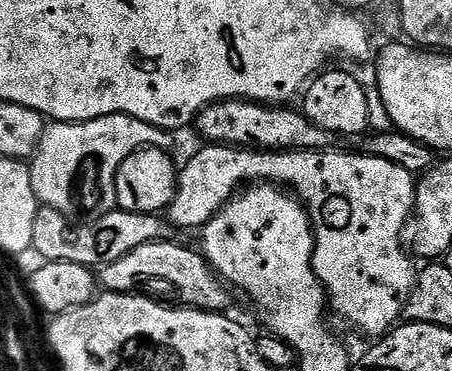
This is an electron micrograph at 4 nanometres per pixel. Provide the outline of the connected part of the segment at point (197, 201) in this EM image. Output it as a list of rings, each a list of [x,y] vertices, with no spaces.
[[[212,143],[204,147],[206,149],[199,150],[186,165],[180,166],[177,190],[167,210],[170,225],[178,230],[200,230],[238,190],[250,183],[276,183],[278,186],[288,187],[309,210],[313,226],[313,273],[331,302],[332,312],[334,309],[339,316],[346,317],[359,332],[373,337],[369,339],[384,337],[402,320],[405,304],[418,274],[418,270],[413,269],[414,258],[407,252],[406,242],[405,245],[401,242],[401,232],[404,229],[406,232],[415,213],[417,187],[414,174],[387,159],[366,155],[361,151],[254,151],[249,147]]]

